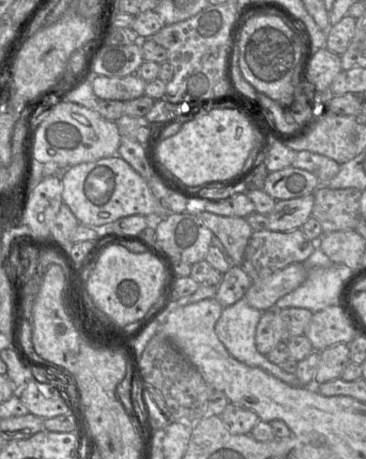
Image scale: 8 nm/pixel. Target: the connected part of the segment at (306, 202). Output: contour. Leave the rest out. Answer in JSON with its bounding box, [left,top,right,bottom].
[267,193,314,231]

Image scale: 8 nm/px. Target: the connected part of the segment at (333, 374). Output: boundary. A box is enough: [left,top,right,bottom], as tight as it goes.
[314,344,350,384]

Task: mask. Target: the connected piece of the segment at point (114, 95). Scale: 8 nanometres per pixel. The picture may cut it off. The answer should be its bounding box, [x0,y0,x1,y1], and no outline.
[92,74,147,101]

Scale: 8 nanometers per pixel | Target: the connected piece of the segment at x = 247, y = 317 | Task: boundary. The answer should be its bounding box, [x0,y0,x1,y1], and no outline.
[215,297,301,386]

